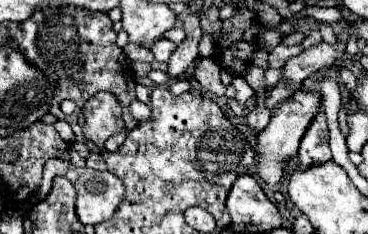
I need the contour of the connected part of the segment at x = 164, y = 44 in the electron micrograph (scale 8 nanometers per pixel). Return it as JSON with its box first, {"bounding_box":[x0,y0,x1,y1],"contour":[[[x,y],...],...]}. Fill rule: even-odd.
{"bounding_box":[151,38,175,62],"contour":[[[165,38],[157,40],[157,42],[151,46],[151,52],[155,54],[155,60],[159,60],[159,62],[167,62],[169,56],[173,54],[173,50],[175,50],[175,42],[169,42],[169,40],[165,40]]]}

